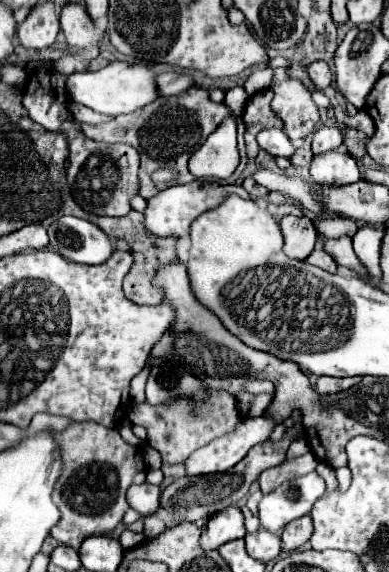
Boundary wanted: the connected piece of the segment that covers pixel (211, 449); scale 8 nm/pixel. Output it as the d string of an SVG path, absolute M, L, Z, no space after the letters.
M265 415L245 417L231 435L223 435L223 439L215 439L191 453L185 461L187 475L209 475L231 469L251 447L267 441L273 427L275 423Z

